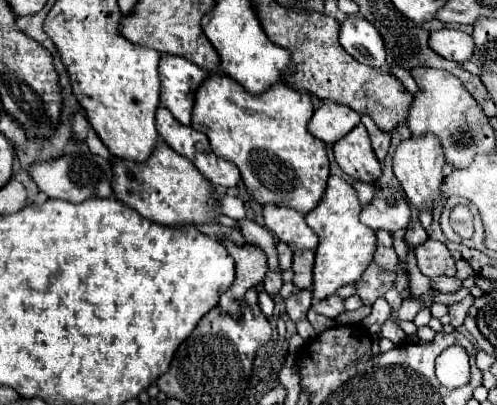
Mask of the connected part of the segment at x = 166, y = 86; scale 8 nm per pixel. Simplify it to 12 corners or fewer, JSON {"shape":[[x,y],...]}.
{"shape":[[183,57],[159,61],[161,105],[191,125],[195,91],[207,77]]}

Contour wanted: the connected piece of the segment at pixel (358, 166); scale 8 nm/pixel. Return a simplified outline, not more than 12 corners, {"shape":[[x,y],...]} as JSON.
{"shape":[[359,123],[333,145],[339,167],[375,183],[381,163]]}

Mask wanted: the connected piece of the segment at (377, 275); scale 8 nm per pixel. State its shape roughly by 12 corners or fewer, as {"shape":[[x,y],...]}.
{"shape":[[405,261],[395,271],[371,263],[355,283],[363,305],[395,287],[397,271],[409,275]]}

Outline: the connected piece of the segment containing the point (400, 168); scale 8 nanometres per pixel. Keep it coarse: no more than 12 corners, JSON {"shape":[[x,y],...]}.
{"shape":[[411,135],[393,171],[413,207],[441,199],[445,155],[435,135]]}

